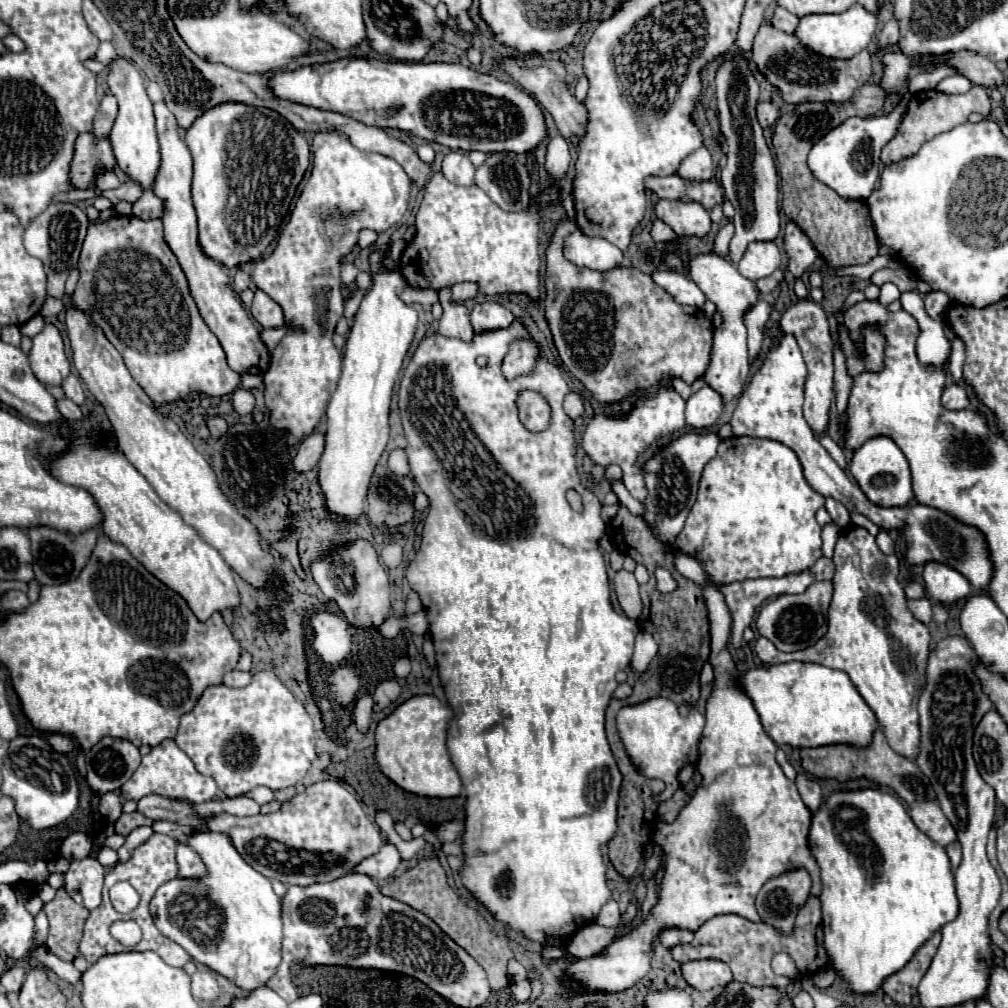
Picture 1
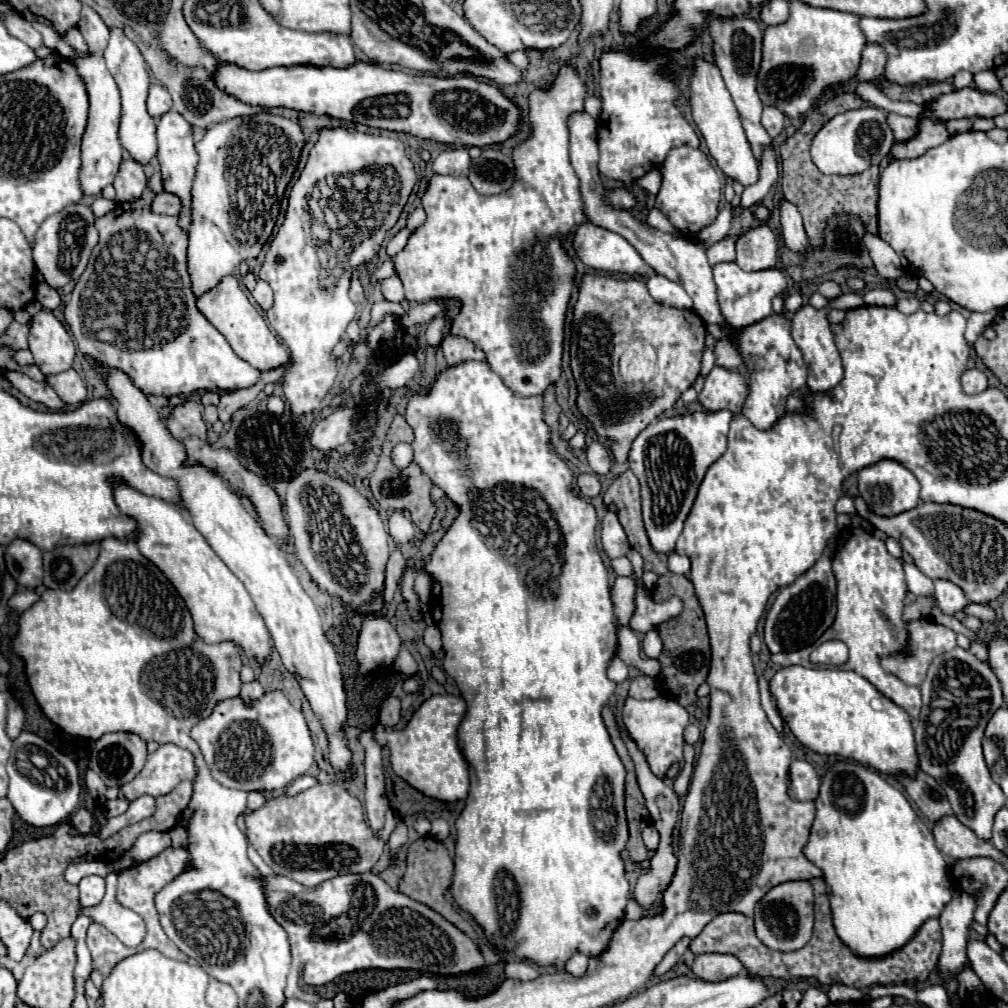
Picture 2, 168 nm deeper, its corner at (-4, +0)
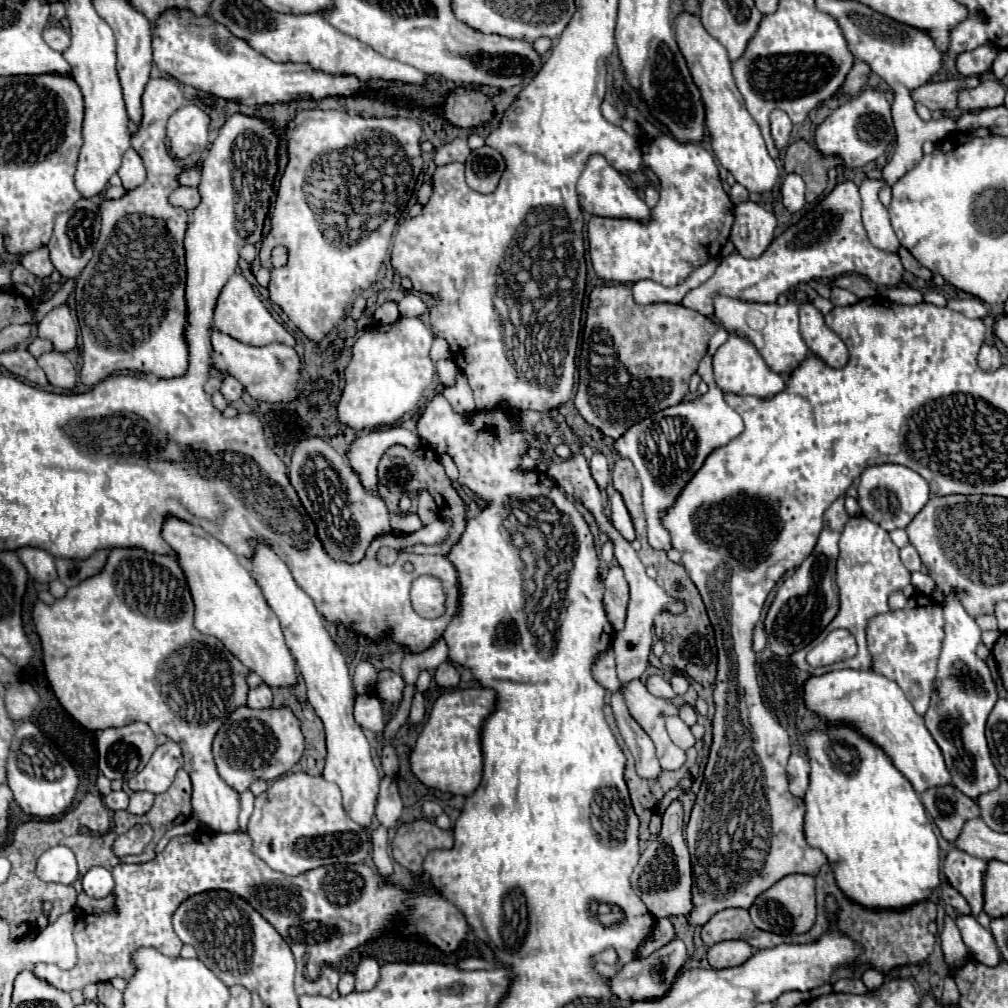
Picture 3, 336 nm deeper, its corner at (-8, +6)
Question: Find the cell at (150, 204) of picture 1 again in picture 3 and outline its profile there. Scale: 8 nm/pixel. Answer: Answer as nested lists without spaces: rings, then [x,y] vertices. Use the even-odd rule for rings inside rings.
[[[180,186],[170,194],[170,204],[172,206],[180,206],[184,210],[194,210],[200,204],[200,194],[196,188],[190,186]]]

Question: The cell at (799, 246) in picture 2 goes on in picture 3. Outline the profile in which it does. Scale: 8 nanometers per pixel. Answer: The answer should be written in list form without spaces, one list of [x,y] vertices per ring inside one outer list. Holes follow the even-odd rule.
[[[788,174],[780,188],[782,204],[790,214],[800,212],[804,208],[804,180],[798,174]]]

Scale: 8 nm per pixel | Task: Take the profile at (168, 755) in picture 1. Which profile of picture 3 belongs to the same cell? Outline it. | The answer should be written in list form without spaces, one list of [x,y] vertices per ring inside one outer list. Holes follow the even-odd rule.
[[[168,740],[166,744],[158,746],[152,754],[146,768],[128,780],[130,790],[148,790],[152,794],[162,794],[170,788],[176,772],[184,766],[182,748]]]

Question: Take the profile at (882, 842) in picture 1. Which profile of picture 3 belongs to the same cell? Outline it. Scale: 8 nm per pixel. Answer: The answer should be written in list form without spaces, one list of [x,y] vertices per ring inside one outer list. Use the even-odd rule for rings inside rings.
[[[826,728],[822,732],[812,732],[812,734],[806,736],[806,746],[808,746],[808,758],[810,758],[812,770],[810,770],[810,786],[808,786],[808,792],[804,796],[804,804],[806,804],[804,836],[806,836],[806,842],[812,848],[818,848],[818,850],[822,850],[826,854],[826,858],[828,858],[828,862],[832,866],[836,884],[844,892],[844,896],[850,902],[860,904],[860,906],[864,906],[868,910],[896,910],[896,912],[900,912],[900,910],[912,908],[912,906],[916,906],[920,902],[926,902],[930,898],[930,894],[940,886],[940,864],[942,864],[942,858],[940,858],[940,846],[938,846],[938,838],[934,834],[934,826],[932,826],[930,818],[926,816],[924,804],[920,802],[920,798],[914,792],[912,784],[894,768],[890,758],[878,746],[874,746],[872,742],[862,738],[852,728]]]

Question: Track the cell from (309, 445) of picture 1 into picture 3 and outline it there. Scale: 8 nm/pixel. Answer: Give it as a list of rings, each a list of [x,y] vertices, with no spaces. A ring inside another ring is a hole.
[[[398,318],[394,324],[366,330],[352,346],[352,360],[346,368],[346,388],[336,406],[338,422],[352,430],[372,430],[394,424],[408,410],[416,408],[436,368],[428,358],[432,330],[420,318]]]

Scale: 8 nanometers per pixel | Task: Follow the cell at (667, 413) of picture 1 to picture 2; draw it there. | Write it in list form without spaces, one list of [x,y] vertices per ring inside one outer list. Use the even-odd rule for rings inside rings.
[[[592,442],[586,448],[586,458],[588,458],[588,464],[590,464],[590,468],[592,468],[594,474],[598,474],[598,476],[608,474],[608,470],[610,470],[610,454],[608,454],[608,450],[606,450],[604,444]]]

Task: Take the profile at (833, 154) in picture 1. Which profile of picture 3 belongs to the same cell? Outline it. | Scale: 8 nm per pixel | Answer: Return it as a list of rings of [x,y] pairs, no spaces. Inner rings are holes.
[[[864,90],[858,98],[848,100],[836,108],[818,128],[816,128],[816,148],[822,154],[836,154],[844,160],[846,168],[860,168],[868,162],[874,162],[886,152],[894,140],[894,126],[890,118],[890,102],[878,90]]]

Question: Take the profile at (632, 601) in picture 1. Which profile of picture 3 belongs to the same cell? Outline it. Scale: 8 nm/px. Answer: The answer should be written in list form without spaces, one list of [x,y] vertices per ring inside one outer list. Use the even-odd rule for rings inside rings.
[[[612,566],[604,578],[606,584],[606,592],[604,592],[604,608],[608,614],[610,624],[614,626],[614,630],[622,630],[624,628],[624,620],[626,620],[626,608],[628,608],[628,582],[624,578],[624,572],[620,566]]]

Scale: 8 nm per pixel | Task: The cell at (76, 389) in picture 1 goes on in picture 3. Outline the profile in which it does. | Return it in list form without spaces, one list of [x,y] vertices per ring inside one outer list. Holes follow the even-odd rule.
[[[46,352],[38,358],[40,368],[46,372],[48,382],[58,390],[72,390],[76,386],[78,374],[72,362],[66,358],[66,354],[58,352]]]

